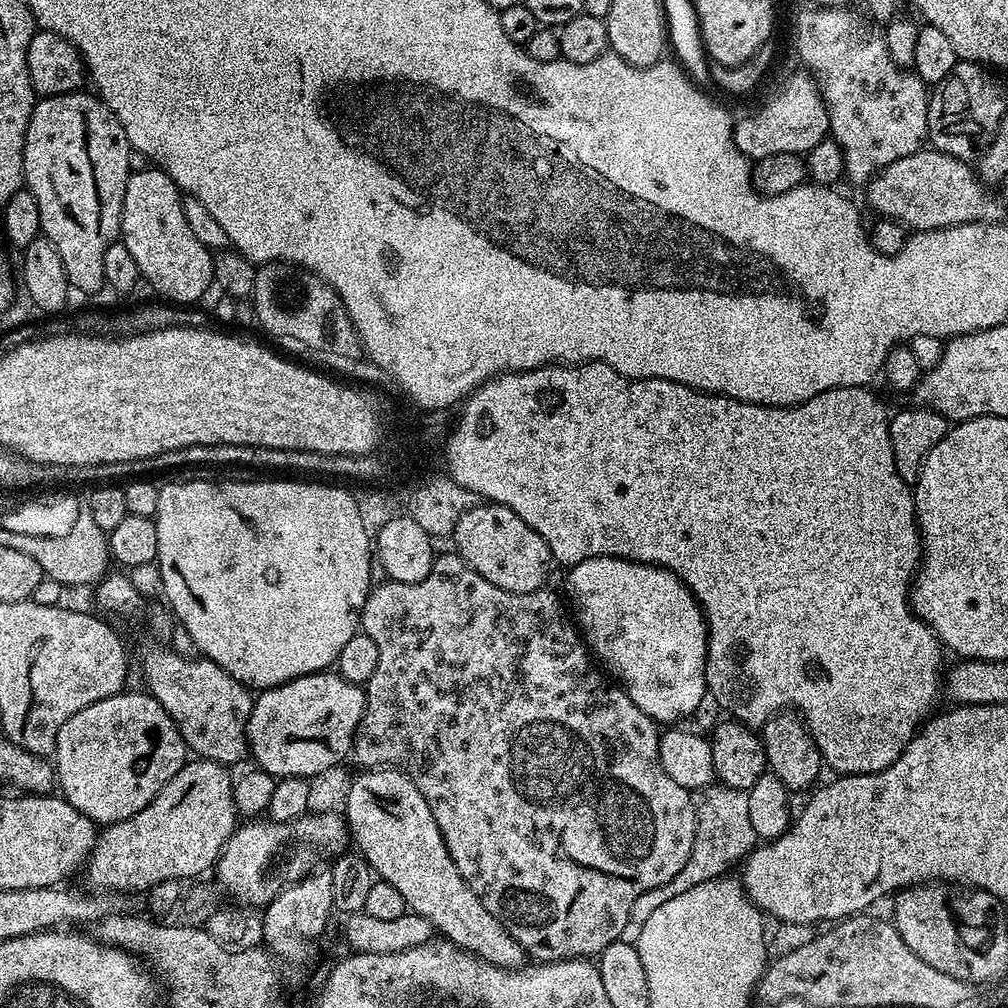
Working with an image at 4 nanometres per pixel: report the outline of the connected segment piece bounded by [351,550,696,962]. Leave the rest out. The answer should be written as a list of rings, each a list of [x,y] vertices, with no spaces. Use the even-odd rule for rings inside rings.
[[[449,550],[449,552],[441,551],[437,555],[430,574],[426,574],[426,578],[422,582],[407,584],[406,582],[388,580],[383,584],[375,585],[366,598],[364,609],[360,612],[360,628],[367,636],[374,638],[374,642],[378,646],[380,651],[378,667],[375,668],[374,675],[368,679],[366,685],[364,713],[356,731],[356,738],[352,742],[351,751],[354,760],[356,756],[357,762],[361,764],[359,766],[361,769],[399,768],[400,771],[405,772],[411,778],[414,786],[418,786],[422,798],[426,798],[426,806],[430,806],[430,814],[434,814],[434,822],[438,822],[438,830],[442,834],[446,850],[450,854],[450,858],[454,858],[454,866],[458,866],[458,874],[462,874],[466,886],[470,886],[470,890],[474,890],[474,894],[478,894],[482,906],[486,906],[486,910],[490,910],[490,914],[494,914],[494,918],[498,918],[498,922],[502,922],[508,927],[508,933],[524,947],[525,953],[536,962],[599,957],[600,952],[606,950],[606,946],[610,946],[614,941],[620,939],[622,926],[626,926],[626,918],[630,918],[630,906],[634,906],[634,901],[642,894],[646,894],[646,890],[654,890],[658,886],[670,882],[670,878],[674,878],[674,874],[678,874],[678,870],[682,870],[682,866],[686,866],[686,858],[690,858],[690,850],[694,850],[694,834],[696,833],[696,815],[694,814],[692,792],[687,788],[678,786],[678,782],[674,782],[674,778],[670,778],[666,774],[666,770],[662,770],[660,765],[661,729],[656,721],[651,720],[646,714],[642,714],[642,710],[638,710],[638,706],[634,706],[634,702],[630,702],[630,698],[624,693],[623,688],[613,683],[597,667],[578,631],[577,625],[574,623],[573,617],[570,615],[569,609],[566,607],[565,601],[561,597],[560,601],[554,593],[548,591],[547,587],[538,588],[534,592],[507,592],[502,590],[498,586],[494,586],[494,582],[486,582],[486,578],[482,578],[482,574],[478,574],[478,570],[471,568],[460,555],[452,550]]]

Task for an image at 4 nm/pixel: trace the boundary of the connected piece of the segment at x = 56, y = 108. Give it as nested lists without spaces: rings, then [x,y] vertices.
[[[81,90],[67,92],[64,96],[46,96],[36,101],[36,109],[32,111],[30,126],[26,130],[26,146],[24,147],[24,182],[28,191],[34,194],[38,202],[38,214],[40,215],[40,230],[44,237],[58,250],[58,258],[62,258],[62,266],[66,266],[66,278],[73,289],[80,292],[105,291],[104,260],[106,250],[110,250],[112,244],[120,240],[120,219],[122,218],[122,202],[126,198],[126,182],[130,175],[128,168],[128,156],[130,157],[130,145],[126,138],[126,130],[122,130],[122,122],[108,109],[107,104],[99,95],[91,91]]]

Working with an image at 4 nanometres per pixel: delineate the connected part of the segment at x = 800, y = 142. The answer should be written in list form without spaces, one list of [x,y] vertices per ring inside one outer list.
[[[800,70],[785,82],[784,89],[765,108],[745,120],[735,121],[732,141],[743,156],[755,162],[769,154],[807,154],[828,135],[828,107],[824,105],[820,86],[807,71]]]

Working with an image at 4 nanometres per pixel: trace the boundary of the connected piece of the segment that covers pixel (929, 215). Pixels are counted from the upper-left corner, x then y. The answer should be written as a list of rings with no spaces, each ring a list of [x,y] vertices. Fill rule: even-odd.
[[[921,150],[906,158],[898,158],[898,162],[892,162],[868,181],[866,191],[869,206],[880,212],[876,214],[898,221],[913,233],[1005,219],[1006,206],[980,179],[973,165],[945,152]]]

